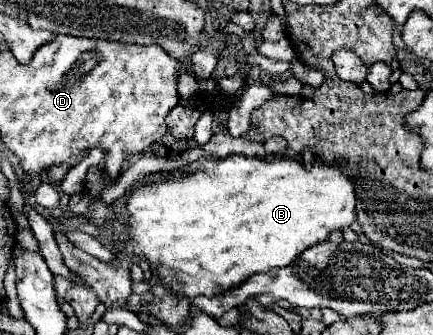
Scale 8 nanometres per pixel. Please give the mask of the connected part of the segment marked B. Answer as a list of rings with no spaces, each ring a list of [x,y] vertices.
[[[231,154],[207,162],[195,174],[181,180],[135,188],[127,202],[131,230],[125,252],[147,256],[151,270],[157,270],[163,284],[177,294],[215,296],[239,286],[249,274],[289,266],[303,250],[327,242],[335,230],[343,232],[357,222],[355,206],[357,198],[351,178],[345,176],[337,164],[327,164],[321,156],[315,156],[307,170],[297,156],[257,158]]]

